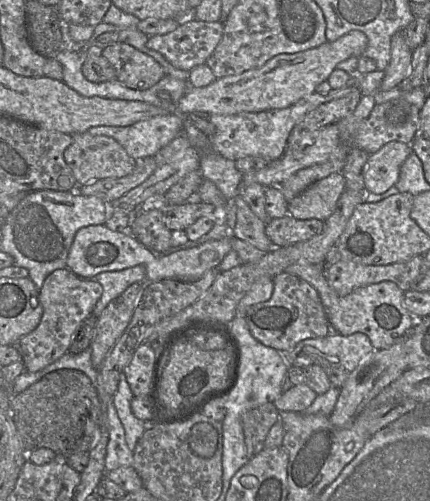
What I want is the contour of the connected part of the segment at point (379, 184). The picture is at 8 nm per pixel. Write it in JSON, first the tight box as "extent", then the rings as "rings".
{"extent":[365,141,412,194],"rings":[[[391,141],[370,154],[365,167],[365,190],[382,194],[398,181],[400,167],[412,153],[412,146]]]}

